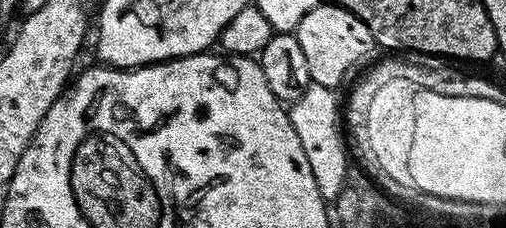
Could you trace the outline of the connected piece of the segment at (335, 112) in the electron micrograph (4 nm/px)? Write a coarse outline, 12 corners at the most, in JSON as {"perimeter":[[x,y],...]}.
{"perimeter":[[311,83],[289,106],[323,201],[348,172],[344,109]]}

